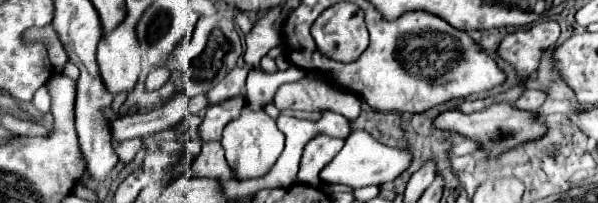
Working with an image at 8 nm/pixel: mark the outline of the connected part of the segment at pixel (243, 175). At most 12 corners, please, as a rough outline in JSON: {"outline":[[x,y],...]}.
{"outline":[[245,110],[221,146],[235,180],[265,176],[285,134],[265,112]]}

